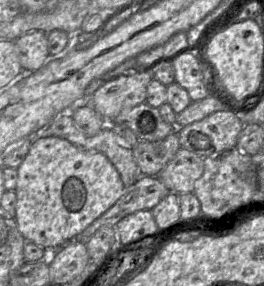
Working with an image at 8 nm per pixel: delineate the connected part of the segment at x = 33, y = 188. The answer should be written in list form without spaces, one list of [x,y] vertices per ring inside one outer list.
[[[57,136],[35,140],[17,174],[17,228],[25,240],[48,252],[74,240],[124,193],[119,172],[105,154],[85,150]]]

